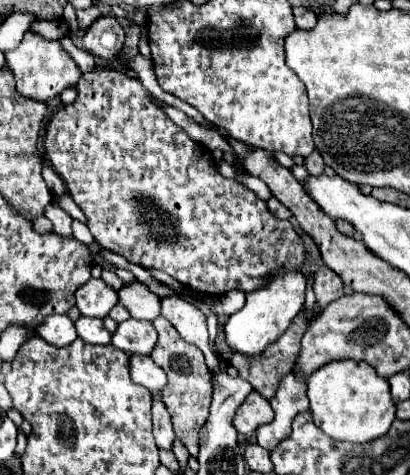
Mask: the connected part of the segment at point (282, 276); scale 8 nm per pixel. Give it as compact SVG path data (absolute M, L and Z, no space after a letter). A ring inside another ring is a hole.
M277 272L263 290L249 292L245 306L231 314L225 324L225 342L229 350L233 354L243 354L249 358L261 356L269 344L277 342L277 338L299 314L305 304L305 290L307 280L301 272Z

